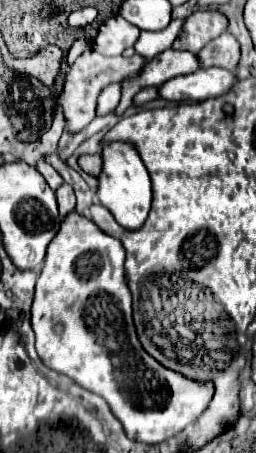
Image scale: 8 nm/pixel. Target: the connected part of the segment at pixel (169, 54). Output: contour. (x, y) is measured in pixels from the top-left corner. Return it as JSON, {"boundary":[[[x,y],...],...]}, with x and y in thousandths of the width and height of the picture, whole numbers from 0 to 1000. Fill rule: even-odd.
{"boundary":[[[707,110],[629,115],[613,128],[574,137],[574,146],[543,163],[496,168],[473,181],[473,225],[457,234],[457,247],[480,252],[520,230],[520,216],[543,199],[582,194],[582,190],[629,190],[660,172],[746,163],[762,155],[777,155],[777,132],[762,119],[707,115]]]}

